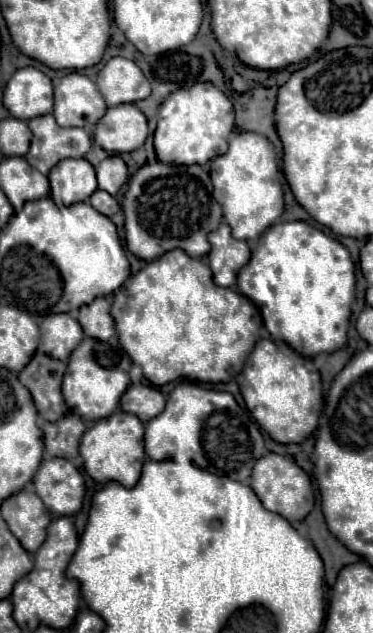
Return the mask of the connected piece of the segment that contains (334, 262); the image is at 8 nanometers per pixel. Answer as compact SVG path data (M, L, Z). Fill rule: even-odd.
M277 222L261 236L249 262L239 270L237 286L261 310L263 324L273 340L283 339L299 355L313 358L323 352L335 352L347 342L351 302L355 298L355 271L349 250L335 238L325 236L307 222Z

